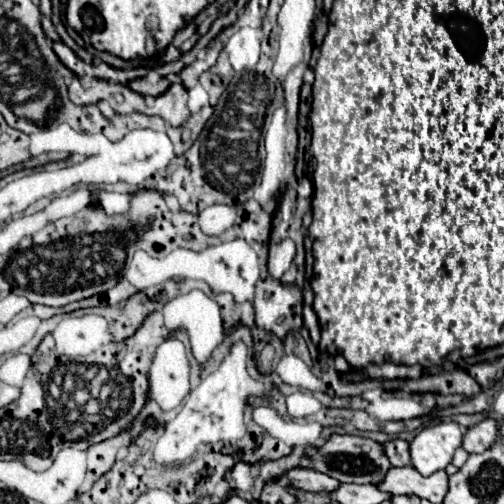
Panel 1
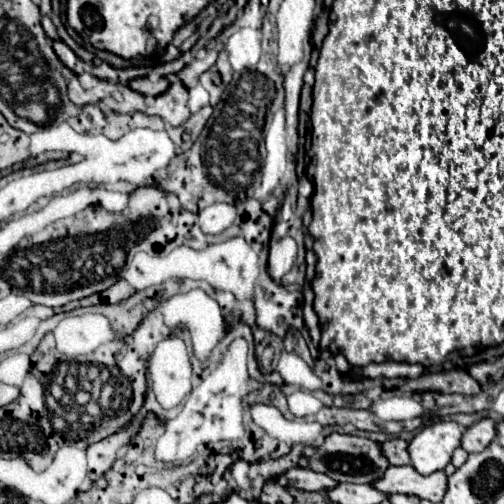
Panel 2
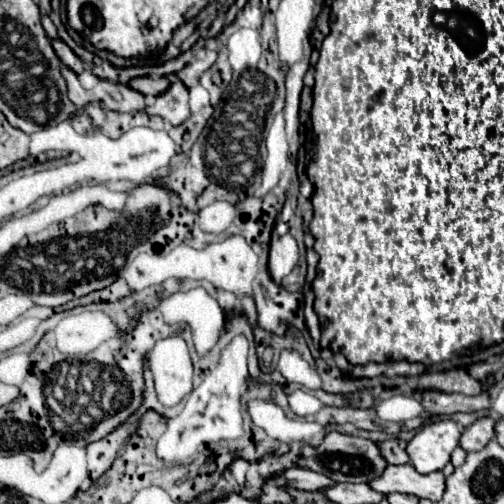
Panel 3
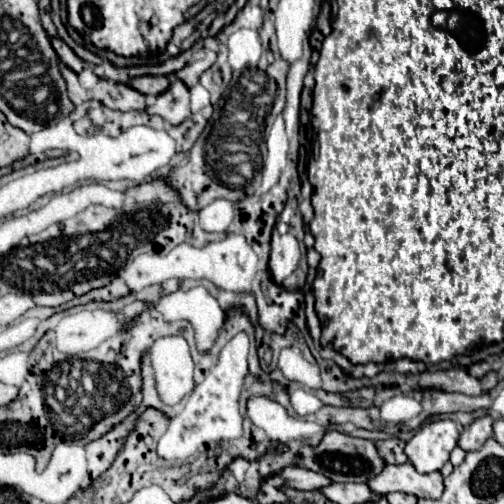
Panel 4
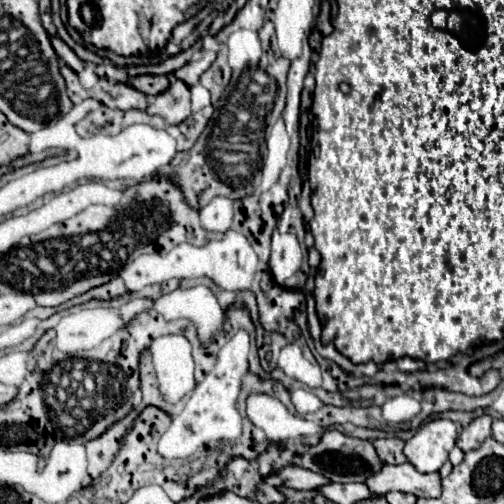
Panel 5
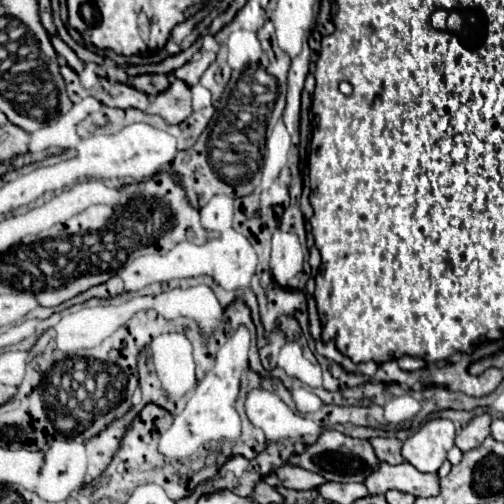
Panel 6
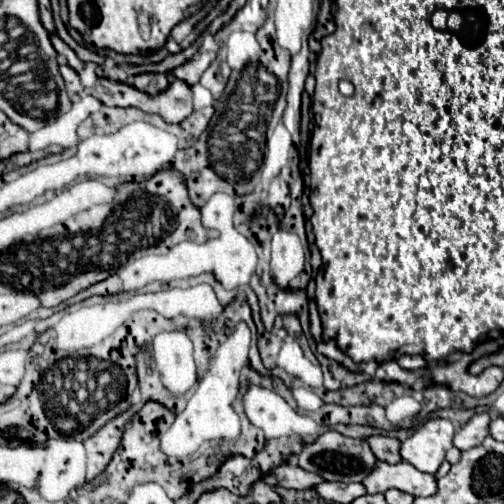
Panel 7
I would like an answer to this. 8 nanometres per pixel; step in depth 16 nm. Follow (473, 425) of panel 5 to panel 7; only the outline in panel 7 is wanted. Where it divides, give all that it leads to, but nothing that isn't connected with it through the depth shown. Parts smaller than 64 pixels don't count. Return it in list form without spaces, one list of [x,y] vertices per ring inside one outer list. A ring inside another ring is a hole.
[[[478,414],[478,416],[470,418],[470,422],[464,424],[456,432],[454,446],[458,446],[460,450],[470,450],[474,446],[480,446],[484,442],[484,438],[490,434],[488,424],[490,424],[490,416],[488,414]]]

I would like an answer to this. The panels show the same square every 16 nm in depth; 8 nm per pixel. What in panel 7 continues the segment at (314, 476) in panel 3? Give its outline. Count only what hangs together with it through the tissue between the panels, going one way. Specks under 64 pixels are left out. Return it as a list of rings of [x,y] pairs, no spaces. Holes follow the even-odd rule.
[[[282,464],[274,470],[280,486],[284,488],[294,488],[294,490],[308,490],[308,488],[316,488],[318,484],[324,482],[322,476],[316,476],[314,472],[308,472],[300,466],[290,466],[290,464]]]

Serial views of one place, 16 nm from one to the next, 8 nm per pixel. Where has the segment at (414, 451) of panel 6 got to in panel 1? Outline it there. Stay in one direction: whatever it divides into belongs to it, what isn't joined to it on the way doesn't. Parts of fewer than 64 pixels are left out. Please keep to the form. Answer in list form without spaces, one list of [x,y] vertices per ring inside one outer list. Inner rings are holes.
[[[439,422],[424,427],[410,442],[412,466],[422,474],[430,476],[436,470],[446,468],[452,462],[456,448],[462,446],[464,430],[458,422]]]

